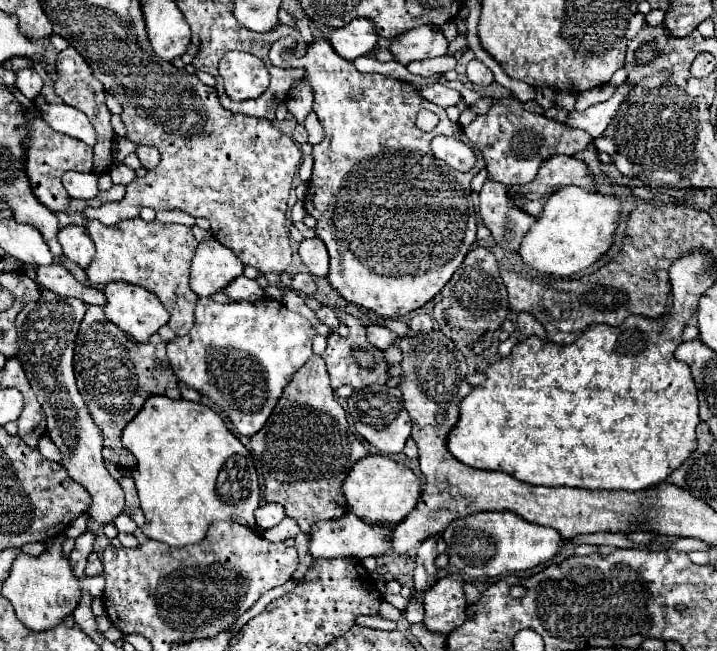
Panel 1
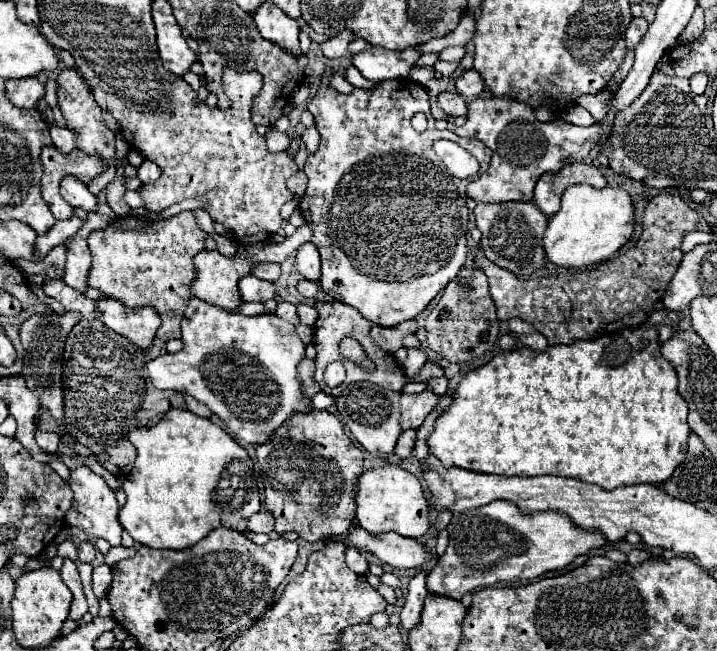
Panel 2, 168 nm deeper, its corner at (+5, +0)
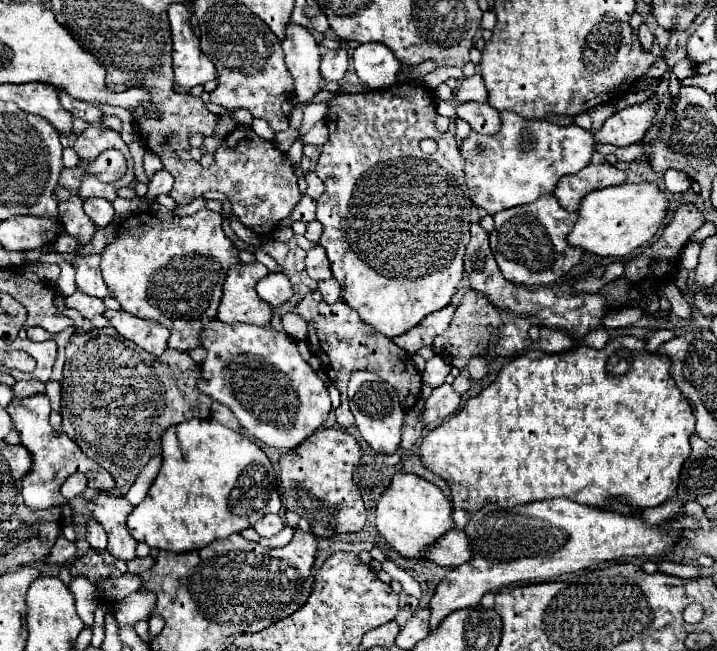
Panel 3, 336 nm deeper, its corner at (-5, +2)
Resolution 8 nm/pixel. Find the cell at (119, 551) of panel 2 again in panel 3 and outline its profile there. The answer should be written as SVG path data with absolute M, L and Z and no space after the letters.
M147 555L147 557L135 557L135 559L127 561L127 571L129 571L129 573L141 573L141 571L149 569L149 565L151 565L153 561L155 561L155 559L153 559L151 555Z

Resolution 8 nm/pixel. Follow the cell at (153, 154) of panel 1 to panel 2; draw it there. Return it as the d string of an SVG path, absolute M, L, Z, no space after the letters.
M149 159L143 161L143 165L139 167L139 173L137 173L137 177L141 179L143 185L147 185L147 183L155 183L155 181L159 179L159 175L161 175L161 169L159 169L153 161L149 161Z

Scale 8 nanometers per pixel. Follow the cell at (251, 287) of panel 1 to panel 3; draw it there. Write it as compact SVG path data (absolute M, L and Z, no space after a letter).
M277 271L277 273L269 273L267 277L263 277L257 283L257 293L271 307L277 307L277 305L281 305L281 303L291 299L293 287L291 287L289 279L281 271Z

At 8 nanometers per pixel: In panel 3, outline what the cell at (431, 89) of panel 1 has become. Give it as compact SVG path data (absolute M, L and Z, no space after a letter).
M467 101L467 103L459 103L457 105L457 115L467 121L471 125L471 129L475 129L477 133L497 133L499 131L499 111L491 109L491 105L487 103L479 103L479 101Z

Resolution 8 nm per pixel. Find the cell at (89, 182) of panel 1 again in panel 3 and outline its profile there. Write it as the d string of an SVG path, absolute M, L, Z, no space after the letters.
M89 197L87 201L83 201L83 207L85 207L85 213L93 219L93 223L97 227L107 227L115 215L113 211L113 205L105 199L97 199L97 197Z

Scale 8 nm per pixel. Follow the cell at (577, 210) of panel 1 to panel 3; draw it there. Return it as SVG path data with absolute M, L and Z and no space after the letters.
M623 183L617 187L591 191L579 203L579 219L573 225L573 231L567 235L567 243L599 257L625 257L653 239L665 219L667 207L669 201L655 183Z

